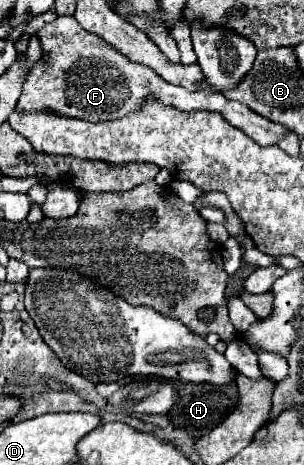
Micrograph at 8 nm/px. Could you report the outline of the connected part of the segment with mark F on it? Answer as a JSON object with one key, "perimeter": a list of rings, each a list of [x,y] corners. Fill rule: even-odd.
{"perimeter":[[[56,17],[50,25],[42,27],[38,31],[42,49],[50,53],[48,63],[38,61],[22,87],[22,95],[18,99],[16,109],[18,111],[32,111],[32,109],[50,109],[60,115],[84,119],[84,121],[108,121],[118,119],[130,111],[140,109],[142,99],[146,95],[154,95],[164,105],[172,105],[180,111],[214,111],[220,113],[230,125],[242,129],[250,135],[258,145],[276,145],[288,129],[280,123],[274,123],[270,119],[264,119],[250,111],[246,105],[238,101],[226,99],[218,91],[186,91],[184,87],[170,85],[164,79],[160,79],[150,67],[132,63],[128,57],[120,55],[114,47],[104,43],[98,35],[92,35],[76,23],[74,17]]]}

